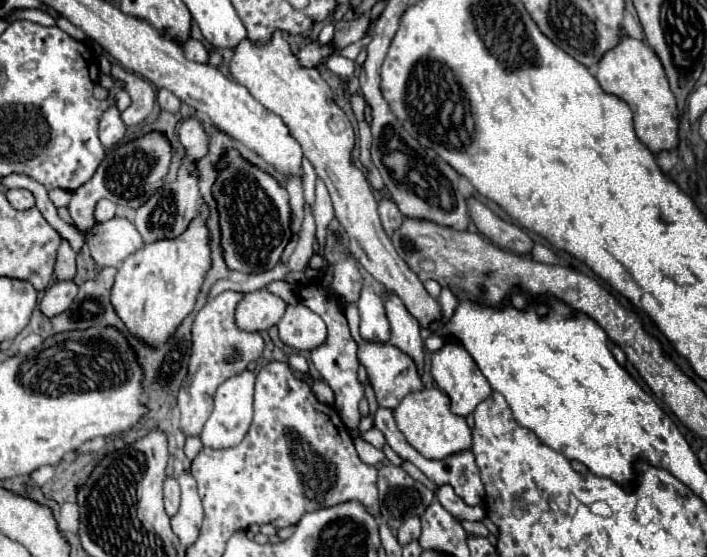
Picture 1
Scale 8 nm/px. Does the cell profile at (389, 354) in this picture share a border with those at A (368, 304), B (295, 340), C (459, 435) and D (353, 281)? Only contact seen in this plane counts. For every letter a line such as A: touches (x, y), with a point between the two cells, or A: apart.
A: touches (377, 341)
B: apart
C: touches (406, 395)
D: touches (357, 354)

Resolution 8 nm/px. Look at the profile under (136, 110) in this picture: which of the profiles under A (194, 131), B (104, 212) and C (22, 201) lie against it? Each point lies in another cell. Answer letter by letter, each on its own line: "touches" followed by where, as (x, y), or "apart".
A: apart
B: apart
C: apart

